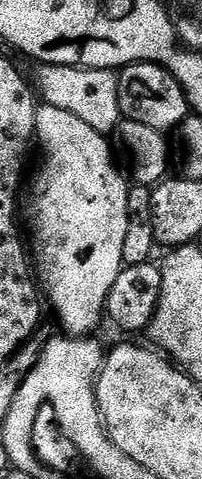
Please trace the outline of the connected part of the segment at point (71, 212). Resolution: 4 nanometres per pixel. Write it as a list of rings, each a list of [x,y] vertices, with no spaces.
[[[42,103],[35,114],[35,144],[41,147],[42,168],[38,170],[37,177],[33,180],[33,244],[31,240],[31,256],[35,261],[35,272],[39,277],[40,287],[47,297],[47,304],[53,307],[57,320],[62,324],[64,331],[70,336],[87,336],[96,333],[97,323],[103,320],[105,311],[105,299],[111,292],[111,286],[115,286],[115,278],[119,278],[123,267],[123,238],[127,234],[127,222],[129,221],[129,190],[130,181],[121,177],[119,169],[113,165],[113,152],[102,133],[97,132],[83,118],[75,118],[67,110],[59,110],[59,106],[51,106]]]

